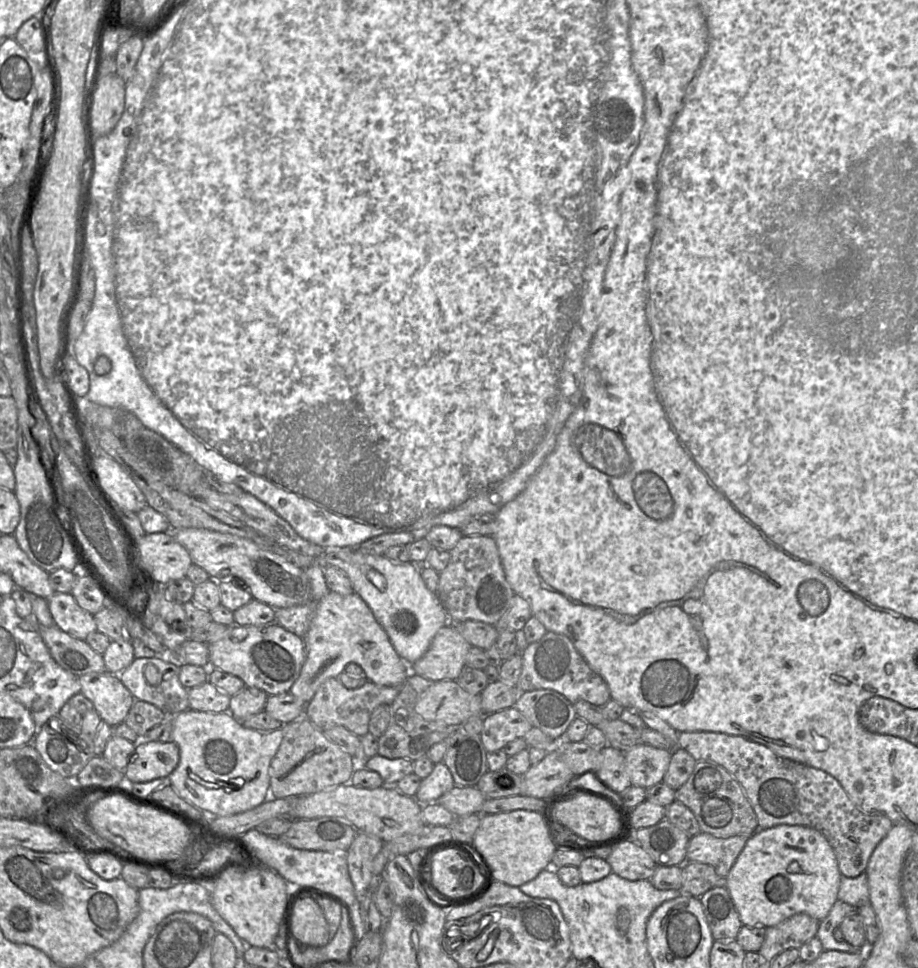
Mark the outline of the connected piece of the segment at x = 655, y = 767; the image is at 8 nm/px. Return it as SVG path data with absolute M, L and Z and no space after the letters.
M640 743L624 752L625 769L631 785L649 788L663 782L671 750Z

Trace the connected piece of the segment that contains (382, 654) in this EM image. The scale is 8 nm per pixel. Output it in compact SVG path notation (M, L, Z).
M330 591L319 600L304 641L305 661L299 677L290 688L290 693L303 703L308 703L313 698L324 681L328 678L336 678L344 672L349 663L361 666L368 681L382 686L400 687L411 673L410 666L397 654L387 633L375 619L369 606L356 593L340 595Z

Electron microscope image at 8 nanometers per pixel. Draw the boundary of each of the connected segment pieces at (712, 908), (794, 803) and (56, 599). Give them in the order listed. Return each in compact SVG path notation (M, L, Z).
M726 886L710 888L700 901L714 940L735 940L742 921Z
M681 732L678 733L678 747L687 751L697 762L713 762L722 766L739 782L757 816L758 829L786 824L807 826L821 832L835 852L841 874L846 877L857 877L866 870L874 849L894 825L885 815L862 812L841 784L827 772L783 758L763 744L742 736L720 732Z
M55 592L46 600L55 625L69 635L85 640L97 630L93 615L82 609L70 593Z

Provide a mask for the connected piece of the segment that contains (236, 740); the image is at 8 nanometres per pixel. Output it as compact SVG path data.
M187 709L173 716L172 741L179 747L179 763L169 775L178 795L207 816L230 816L261 805L270 795L269 766L283 739L283 726L271 732L246 728L229 712Z

